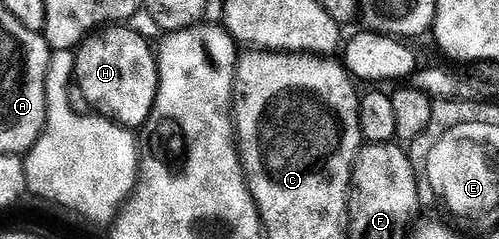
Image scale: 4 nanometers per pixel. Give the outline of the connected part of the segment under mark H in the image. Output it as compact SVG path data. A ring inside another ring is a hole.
M115 23L91 34L75 53L73 76L98 116L132 131L142 130L153 111L159 90L156 50L135 29Z

